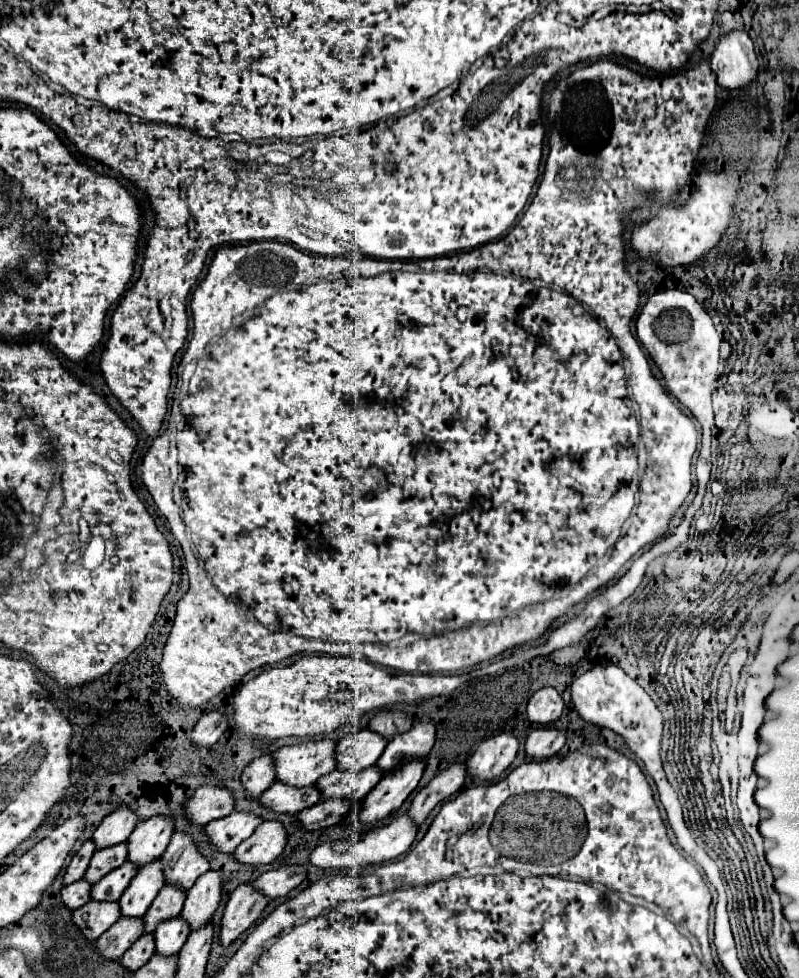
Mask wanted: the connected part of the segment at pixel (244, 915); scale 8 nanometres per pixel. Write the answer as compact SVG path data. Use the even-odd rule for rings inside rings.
M253 880L241 884L229 898L221 922L221 942L229 946L237 936L241 936L265 910L269 898L255 890Z

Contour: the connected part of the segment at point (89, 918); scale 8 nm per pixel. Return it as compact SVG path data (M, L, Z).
M91 900L73 912L73 922L83 930L85 938L89 940L97 940L119 918L121 918L121 908L117 902Z

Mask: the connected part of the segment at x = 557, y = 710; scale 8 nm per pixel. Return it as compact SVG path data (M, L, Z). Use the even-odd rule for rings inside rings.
M541 688L537 690L527 704L527 716L531 722L537 724L551 724L563 712L563 698L555 688Z

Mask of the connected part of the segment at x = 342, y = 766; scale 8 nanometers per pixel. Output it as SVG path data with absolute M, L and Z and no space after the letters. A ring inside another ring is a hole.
M363 728L355 734L347 734L337 744L337 768L339 770L363 770L379 760L387 746L387 738L379 732Z

